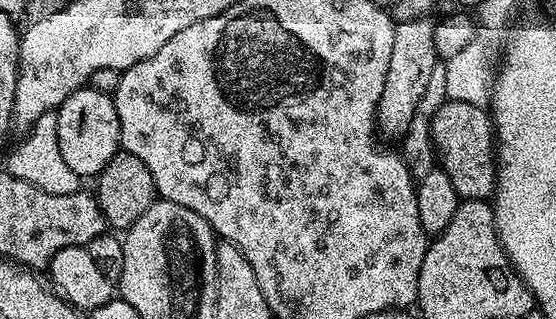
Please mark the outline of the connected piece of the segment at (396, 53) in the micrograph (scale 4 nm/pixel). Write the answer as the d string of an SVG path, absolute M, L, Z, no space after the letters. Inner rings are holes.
M426 16L395 25L389 74L385 74L385 90L381 90L381 102L375 115L378 131L384 137L387 135L401 138L407 133L409 122L413 122L413 114L417 110L417 102L421 102L421 94L425 94L425 82L429 82L429 74L433 74L433 66L440 63L433 42L435 25L436 21Z

